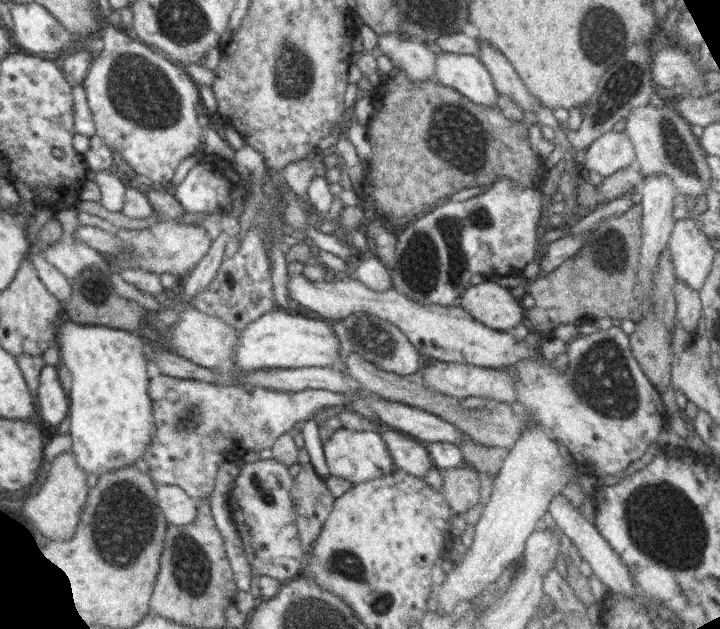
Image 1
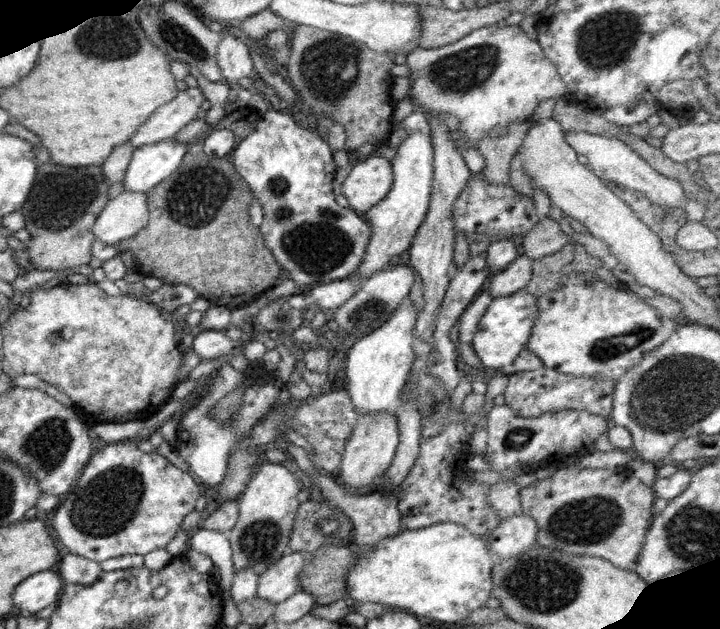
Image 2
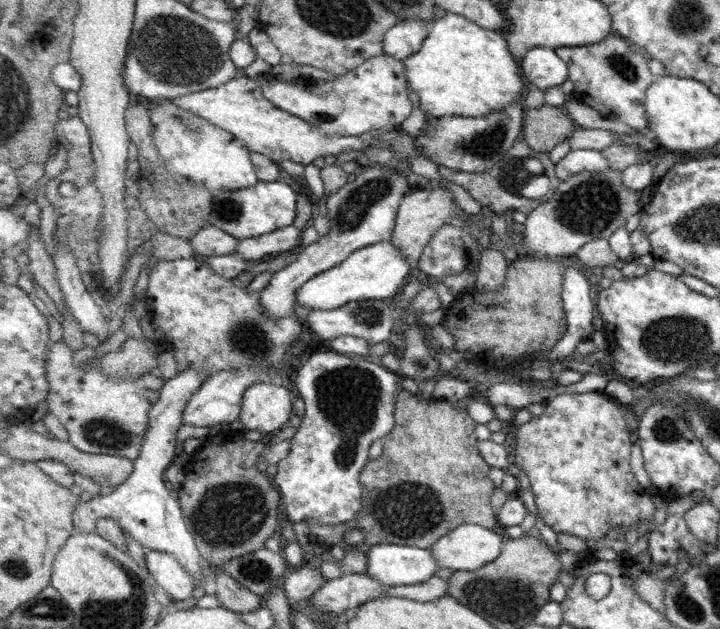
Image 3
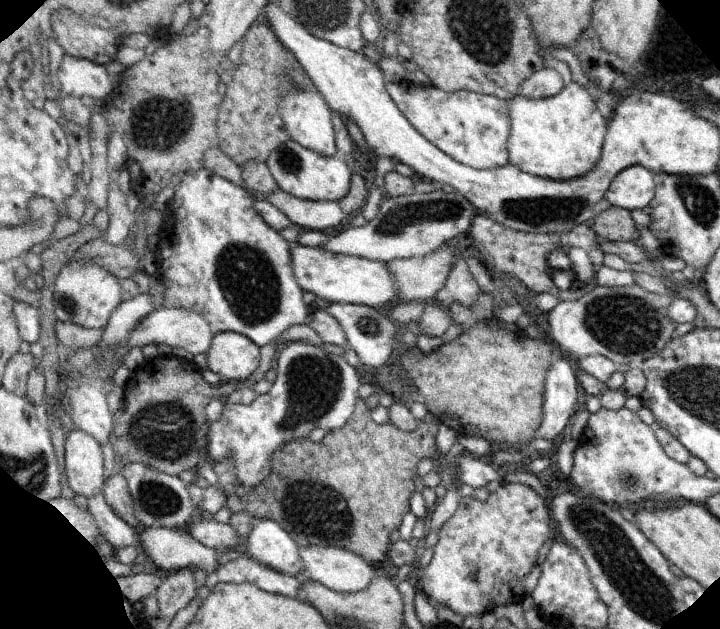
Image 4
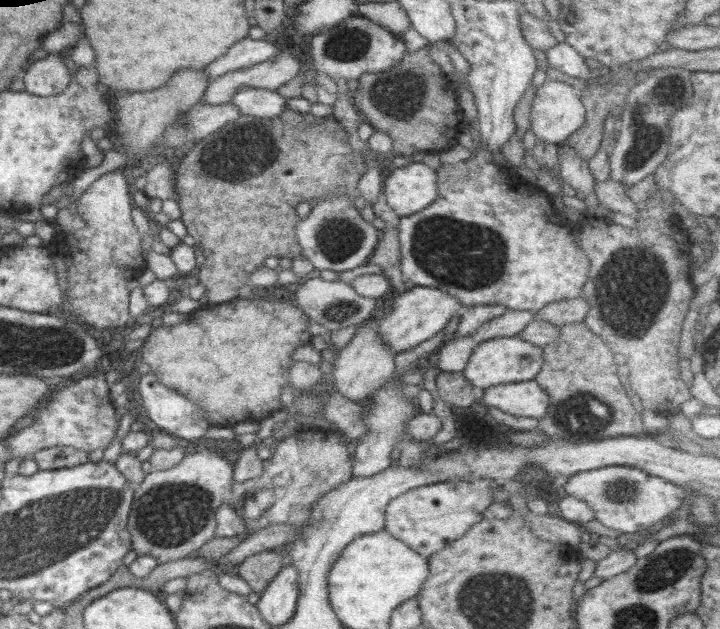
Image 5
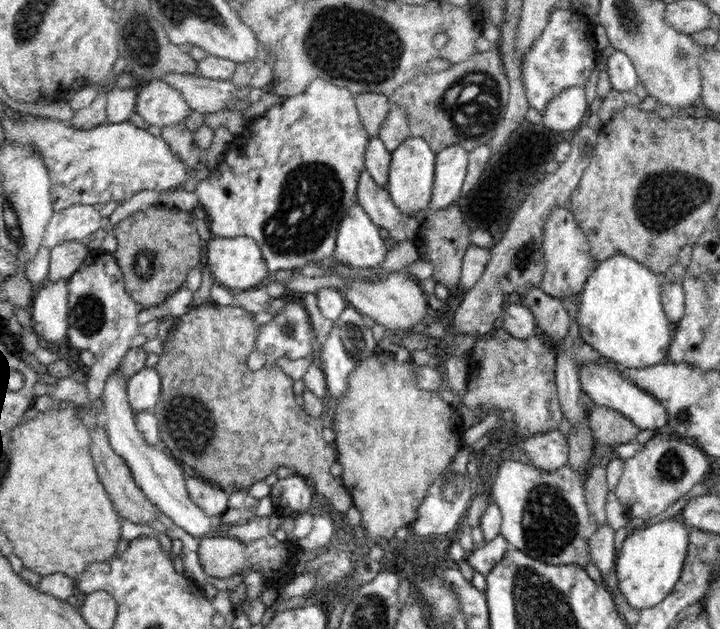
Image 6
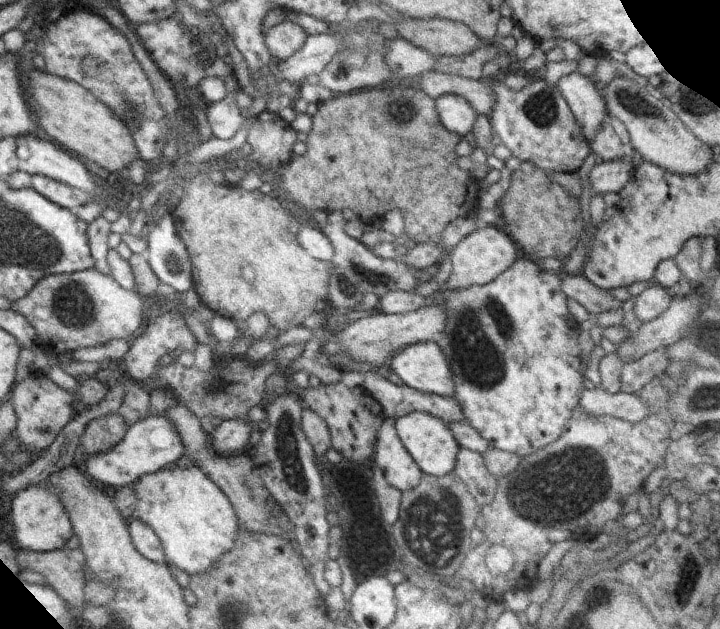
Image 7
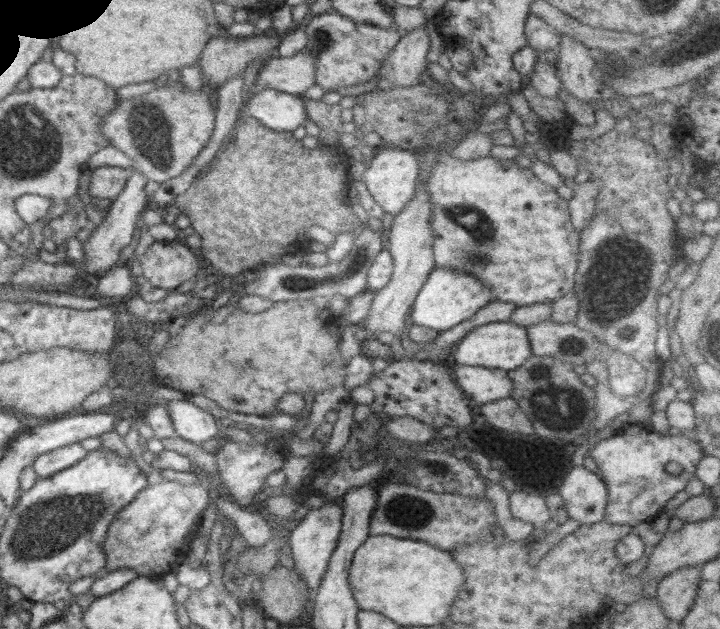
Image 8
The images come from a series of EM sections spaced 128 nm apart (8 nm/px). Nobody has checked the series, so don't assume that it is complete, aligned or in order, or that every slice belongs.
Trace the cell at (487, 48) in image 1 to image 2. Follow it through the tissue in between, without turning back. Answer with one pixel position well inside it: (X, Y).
(167, 120)

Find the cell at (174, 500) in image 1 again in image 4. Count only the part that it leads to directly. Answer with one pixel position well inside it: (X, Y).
(545, 83)

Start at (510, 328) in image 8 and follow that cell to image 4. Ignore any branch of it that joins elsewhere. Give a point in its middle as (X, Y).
(304, 173)

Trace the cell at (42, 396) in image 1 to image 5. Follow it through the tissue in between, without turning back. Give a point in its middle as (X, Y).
(276, 604)

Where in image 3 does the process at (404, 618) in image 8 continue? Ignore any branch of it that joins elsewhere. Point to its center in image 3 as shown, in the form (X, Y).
(462, 68)

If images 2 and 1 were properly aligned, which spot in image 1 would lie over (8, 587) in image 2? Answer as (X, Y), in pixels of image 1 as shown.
(43, 1)

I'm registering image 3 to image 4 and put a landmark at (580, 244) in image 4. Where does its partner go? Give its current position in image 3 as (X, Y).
(523, 151)

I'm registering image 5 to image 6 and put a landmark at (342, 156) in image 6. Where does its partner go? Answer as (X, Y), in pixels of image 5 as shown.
(517, 285)

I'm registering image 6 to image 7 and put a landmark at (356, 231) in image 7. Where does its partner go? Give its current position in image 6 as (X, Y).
(302, 374)

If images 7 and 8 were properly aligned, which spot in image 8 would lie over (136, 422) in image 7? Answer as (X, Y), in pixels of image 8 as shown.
(288, 552)

